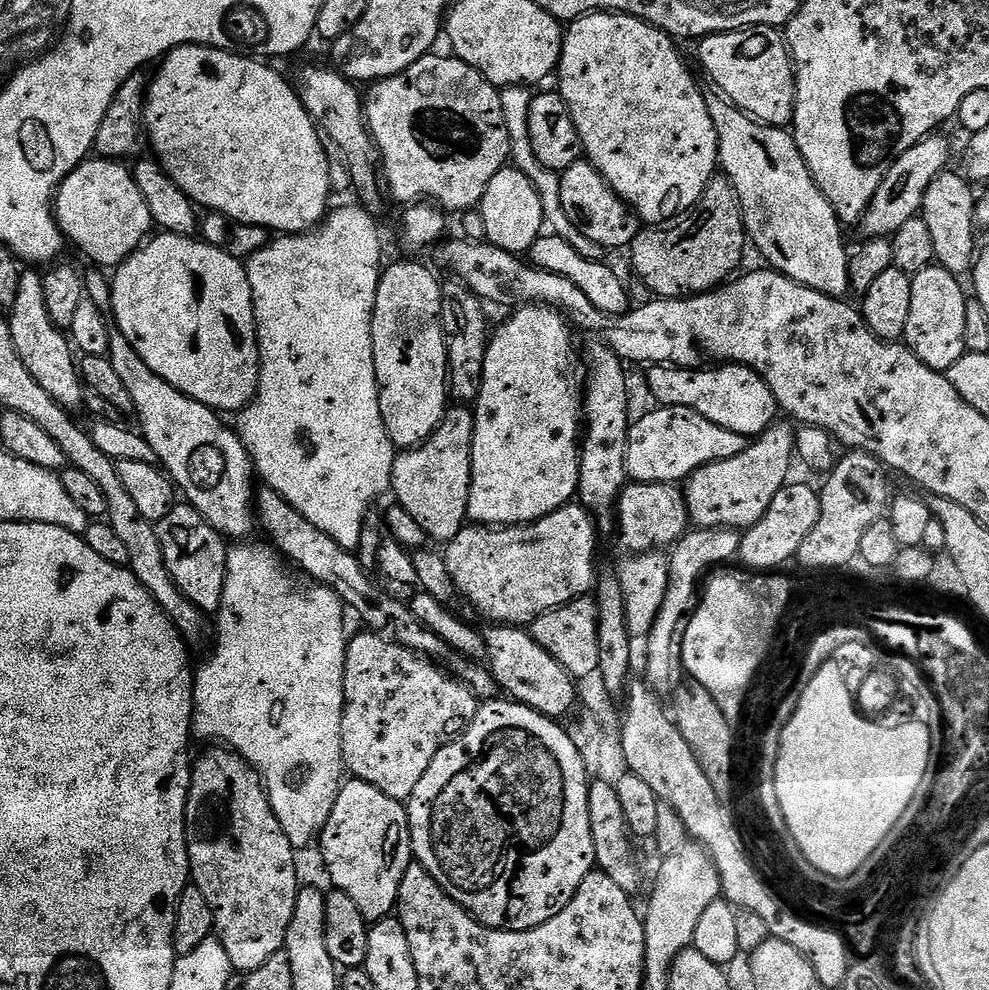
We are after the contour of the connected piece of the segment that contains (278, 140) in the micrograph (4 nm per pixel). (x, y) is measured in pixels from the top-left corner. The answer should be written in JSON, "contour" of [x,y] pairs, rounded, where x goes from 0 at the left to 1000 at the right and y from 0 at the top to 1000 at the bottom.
{"contour":[[[185,44],[161,62],[162,70],[158,78],[153,78],[150,86],[150,99],[146,102],[146,132],[149,144],[158,155],[160,163],[166,175],[183,190],[194,205],[210,214],[223,214],[241,224],[249,224],[257,228],[265,228],[279,236],[298,236],[312,233],[328,221],[333,213],[332,198],[337,197],[336,185],[334,184],[334,158],[328,155],[329,142],[322,132],[319,123],[313,119],[311,112],[305,107],[298,88],[291,85],[274,69],[274,64],[263,59],[256,59],[251,55],[242,53],[228,53],[224,48],[210,48],[207,44]]]}

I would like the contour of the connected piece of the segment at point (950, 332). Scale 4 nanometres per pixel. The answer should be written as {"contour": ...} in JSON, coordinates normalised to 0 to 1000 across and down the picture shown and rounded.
{"contour":[[[943,269],[932,273],[922,280],[922,292],[920,293],[920,318],[916,321],[916,333],[914,334],[913,346],[924,357],[936,370],[940,370],[945,376],[958,377],[969,362],[976,358],[975,338],[977,337],[977,305],[980,300],[975,296],[972,284],[957,272]]]}

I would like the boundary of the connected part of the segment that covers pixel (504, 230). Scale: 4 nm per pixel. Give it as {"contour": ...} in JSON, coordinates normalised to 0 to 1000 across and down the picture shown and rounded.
{"contour":[[[512,168],[499,176],[499,180],[495,180],[495,188],[491,188],[491,196],[485,201],[483,213],[487,216],[487,224],[491,224],[492,245],[513,255],[533,256],[547,239],[551,229],[544,192],[540,192],[536,180],[532,180],[532,176],[528,176],[521,168]]]}

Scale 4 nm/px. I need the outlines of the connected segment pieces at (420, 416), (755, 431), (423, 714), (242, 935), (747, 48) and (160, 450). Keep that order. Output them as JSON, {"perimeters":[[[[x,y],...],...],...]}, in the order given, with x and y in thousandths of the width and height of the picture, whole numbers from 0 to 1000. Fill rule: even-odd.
{"perimeters":[[[[404,263],[401,267],[396,267],[387,272],[382,285],[382,297],[380,298],[380,312],[376,318],[376,348],[378,349],[378,374],[380,375],[380,385],[384,395],[384,413],[386,414],[386,426],[390,430],[390,438],[394,438],[397,448],[401,454],[412,455],[422,453],[424,448],[429,448],[439,438],[441,431],[449,424],[449,417],[455,411],[455,397],[453,395],[453,359],[451,358],[451,345],[449,344],[449,334],[445,328],[445,292],[447,290],[446,280],[441,280],[442,276],[436,270],[429,267],[420,267],[417,263]]],[[[736,366],[724,372],[714,374],[658,369],[652,373],[651,379],[664,409],[694,410],[705,414],[706,418],[731,433],[741,434],[757,442],[771,439],[786,425],[788,417],[788,408],[774,384],[752,368]]],[[[375,636],[356,642],[348,662],[348,720],[346,721],[346,762],[348,775],[359,787],[370,790],[386,802],[411,810],[435,770],[451,753],[471,738],[481,724],[483,704],[472,691],[458,685],[444,670],[424,659],[407,655]]],[[[214,754],[211,756],[214,757],[211,760],[204,761],[197,769],[194,777],[194,789],[190,795],[190,809],[186,819],[186,839],[190,841],[192,889],[197,897],[204,899],[204,903],[208,903],[208,911],[212,911],[212,915],[216,919],[216,931],[218,932],[216,945],[217,948],[224,952],[236,979],[239,982],[252,982],[253,980],[261,980],[265,976],[265,972],[273,972],[273,968],[277,968],[277,964],[281,964],[286,959],[289,939],[293,935],[293,927],[297,927],[299,905],[305,896],[303,885],[299,882],[301,861],[300,858],[296,857],[293,846],[289,846],[287,836],[281,830],[281,826],[273,814],[271,799],[267,797],[267,790],[263,787],[263,781],[251,769],[246,768],[241,761],[232,758],[230,755]]],[[[751,28],[745,32],[722,34],[707,41],[708,65],[712,73],[721,81],[723,92],[732,97],[744,109],[767,121],[769,125],[778,125],[781,129],[796,130],[801,124],[801,116],[805,110],[805,72],[801,70],[801,57],[797,53],[797,41],[794,33],[787,28]]],[[[120,333],[114,334],[109,349],[109,365],[111,370],[119,378],[123,390],[127,390],[127,395],[131,398],[133,407],[132,415],[138,416],[142,423],[141,435],[152,446],[152,455],[156,455],[159,466],[164,470],[165,476],[172,482],[175,490],[179,494],[186,496],[185,504],[208,523],[208,527],[213,529],[223,541],[234,543],[243,547],[255,537],[257,533],[257,474],[255,465],[251,462],[251,456],[245,451],[243,441],[239,439],[234,431],[225,428],[223,421],[215,413],[208,411],[204,406],[200,406],[191,400],[185,400],[172,386],[160,382],[148,366],[131,349],[131,345]]]]}

